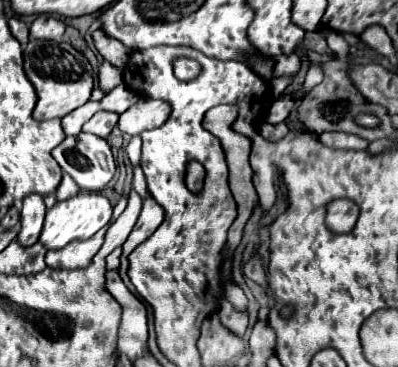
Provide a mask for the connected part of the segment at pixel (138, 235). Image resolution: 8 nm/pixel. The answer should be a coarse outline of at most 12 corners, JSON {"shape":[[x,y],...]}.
{"shape":[[144,198],[140,218],[122,244],[118,274],[141,300],[126,270],[128,254],[162,224],[164,210]]}

